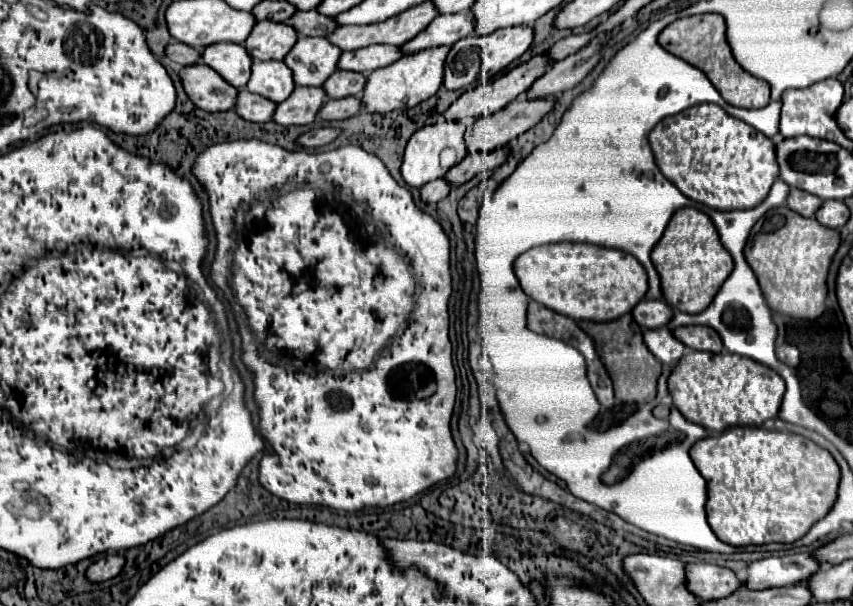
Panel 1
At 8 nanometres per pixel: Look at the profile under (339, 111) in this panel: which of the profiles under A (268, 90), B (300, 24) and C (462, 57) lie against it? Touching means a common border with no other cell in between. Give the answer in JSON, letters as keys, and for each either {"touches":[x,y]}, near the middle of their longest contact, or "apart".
{"A":"apart","B":"apart","C":"apart"}

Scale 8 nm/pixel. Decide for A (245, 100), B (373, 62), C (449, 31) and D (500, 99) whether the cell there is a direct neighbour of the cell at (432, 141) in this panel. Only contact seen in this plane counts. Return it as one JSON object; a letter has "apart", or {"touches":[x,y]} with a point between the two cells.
{"A":"apart","B":"apart","C":"apart","D":{"touches":[448,120]}}

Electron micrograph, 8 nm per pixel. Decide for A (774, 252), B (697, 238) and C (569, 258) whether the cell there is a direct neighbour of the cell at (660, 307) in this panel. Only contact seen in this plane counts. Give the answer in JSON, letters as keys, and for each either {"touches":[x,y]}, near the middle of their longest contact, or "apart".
{"A":"apart","B":{"touches":[668,305]},"C":{"touches":[635,305]}}

